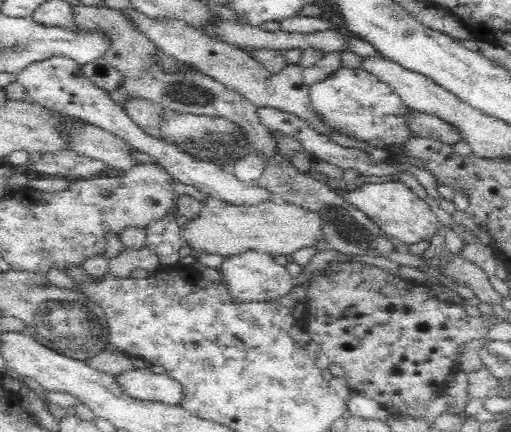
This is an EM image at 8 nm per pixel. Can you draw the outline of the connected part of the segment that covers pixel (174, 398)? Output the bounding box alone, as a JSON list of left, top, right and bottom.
[117,369,185,406]

